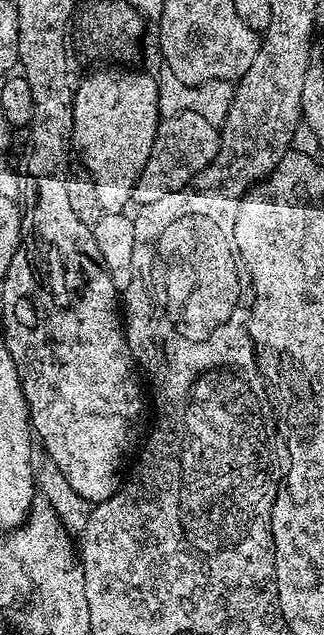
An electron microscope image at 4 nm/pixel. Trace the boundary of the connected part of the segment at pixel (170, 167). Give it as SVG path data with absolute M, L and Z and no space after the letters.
M180 111L174 115L166 114L157 124L155 145L151 147L151 157L147 157L147 165L133 190L133 199L144 205L151 201L159 201L159 197L167 197L167 193L175 193L188 187L203 169L207 169L217 159L217 150L221 147L221 133L211 121L199 117L194 111Z

